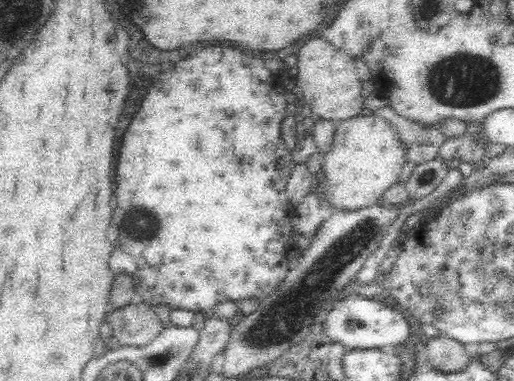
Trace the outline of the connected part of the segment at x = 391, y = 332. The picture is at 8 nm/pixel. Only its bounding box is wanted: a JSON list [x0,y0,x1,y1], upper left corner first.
[325,291,411,349]

